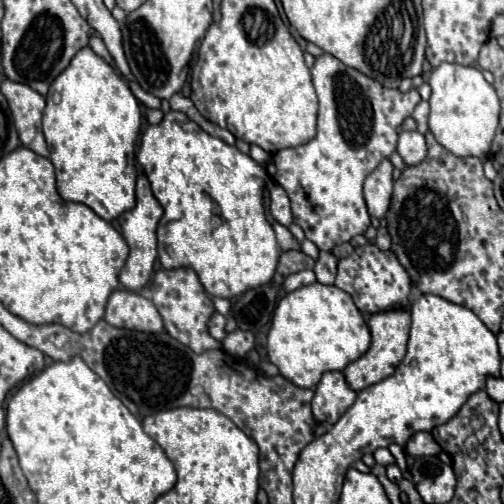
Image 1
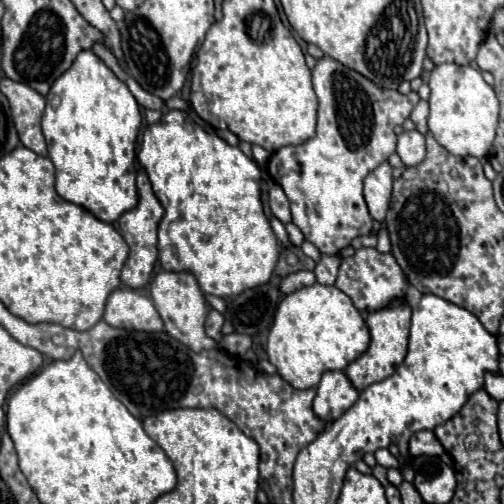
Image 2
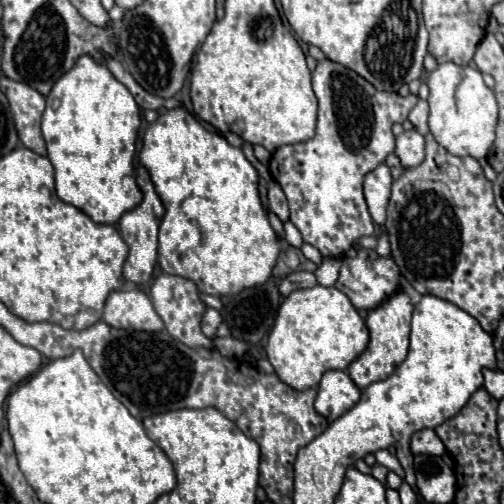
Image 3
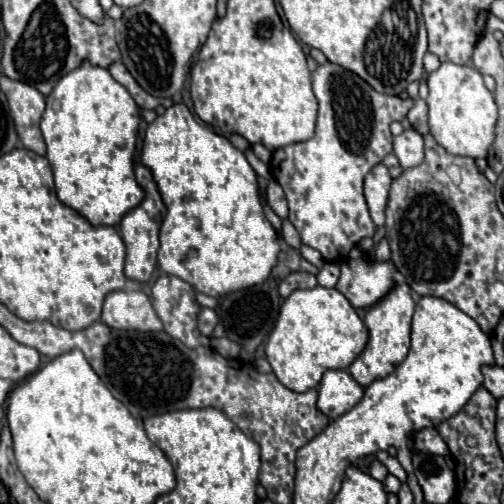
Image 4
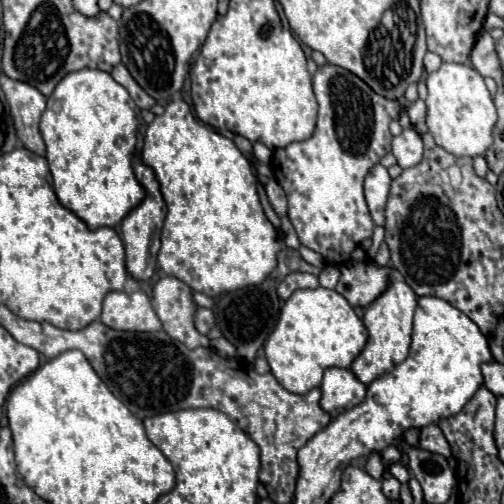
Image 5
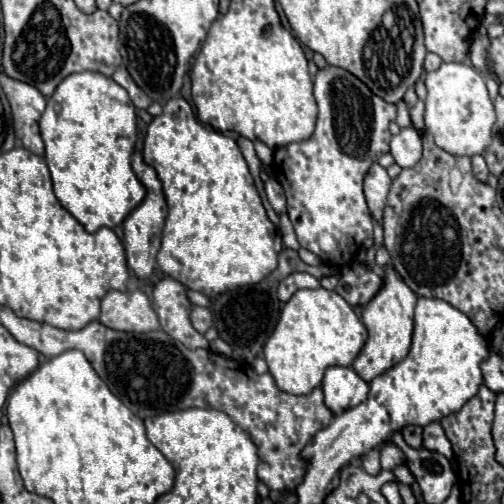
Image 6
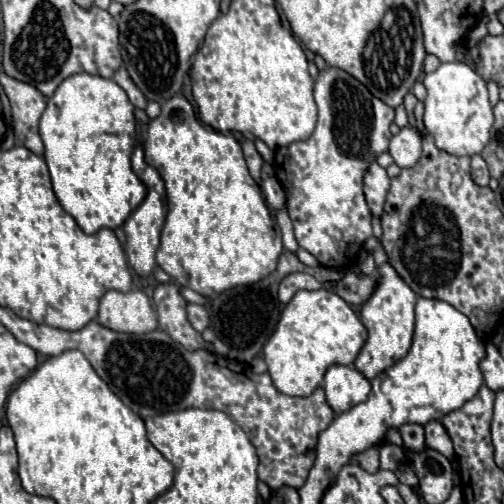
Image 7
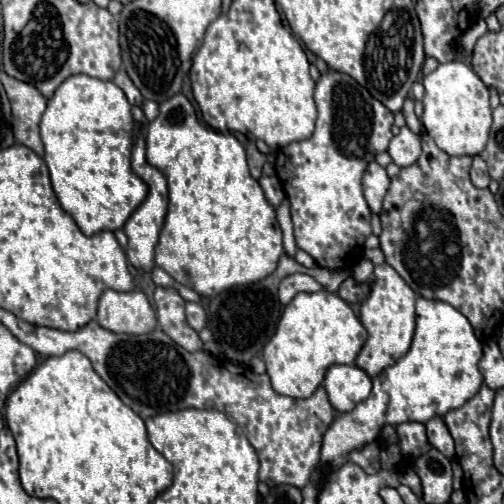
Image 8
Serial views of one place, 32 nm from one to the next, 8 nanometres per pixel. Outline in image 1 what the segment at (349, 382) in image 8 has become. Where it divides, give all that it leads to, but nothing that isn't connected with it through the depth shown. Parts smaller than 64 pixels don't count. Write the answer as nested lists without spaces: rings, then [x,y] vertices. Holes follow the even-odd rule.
[[[324,372],[312,398],[312,416],[320,424],[332,426],[354,404],[354,400],[356,392],[348,388],[342,372]]]

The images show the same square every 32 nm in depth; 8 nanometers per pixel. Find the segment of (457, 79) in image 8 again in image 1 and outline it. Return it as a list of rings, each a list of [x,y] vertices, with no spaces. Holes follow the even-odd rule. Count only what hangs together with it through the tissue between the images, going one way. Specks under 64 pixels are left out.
[[[478,59],[471,66],[444,62],[432,70],[428,84],[432,88],[428,124],[438,144],[442,144],[454,156],[486,158],[500,116],[500,100],[494,90],[494,75],[489,70],[482,69]]]

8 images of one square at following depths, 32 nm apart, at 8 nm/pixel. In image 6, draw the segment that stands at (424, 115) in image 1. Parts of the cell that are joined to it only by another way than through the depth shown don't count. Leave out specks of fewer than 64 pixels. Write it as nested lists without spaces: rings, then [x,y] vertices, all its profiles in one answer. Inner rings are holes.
[[[418,100],[412,108],[410,108],[410,118],[412,118],[412,124],[418,132],[424,132],[424,102]]]

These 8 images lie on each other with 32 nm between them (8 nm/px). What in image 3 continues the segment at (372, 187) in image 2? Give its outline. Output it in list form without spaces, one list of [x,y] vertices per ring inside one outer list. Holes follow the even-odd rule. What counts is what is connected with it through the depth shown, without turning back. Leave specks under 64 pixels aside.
[[[380,164],[372,172],[368,172],[368,176],[364,178],[364,198],[368,204],[370,216],[376,224],[384,224],[386,220],[390,186],[392,186],[392,176],[386,164]]]

